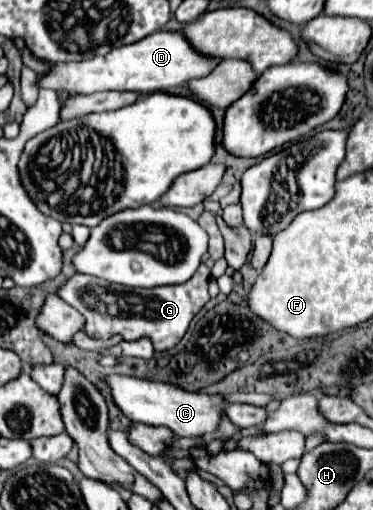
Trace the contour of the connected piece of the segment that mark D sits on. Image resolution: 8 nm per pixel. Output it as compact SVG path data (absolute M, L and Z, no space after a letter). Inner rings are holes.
M158 31L134 45L112 49L104 57L82 59L78 63L58 63L50 67L50 73L38 79L40 87L52 91L68 91L74 95L92 95L96 91L140 91L154 93L188 83L198 77L206 77L222 59L198 53L190 41L178 31Z

